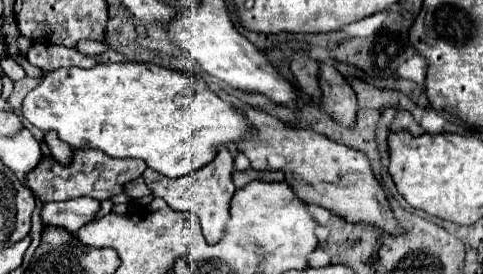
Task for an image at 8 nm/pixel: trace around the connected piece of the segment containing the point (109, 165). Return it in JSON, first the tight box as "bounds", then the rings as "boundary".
{"bounds":[27,149,147,203],"boundary":[[[79,149],[79,151],[73,151],[73,153],[75,153],[73,163],[67,165],[67,167],[59,165],[55,159],[43,157],[41,163],[27,175],[27,185],[41,203],[75,199],[75,197],[81,197],[81,195],[87,195],[87,197],[97,199],[97,201],[109,199],[113,195],[123,193],[123,185],[127,181],[141,177],[141,173],[147,167],[143,161],[137,161],[137,159],[129,159],[129,161],[127,159],[125,161],[111,159],[105,153],[101,153],[99,149]]]}

